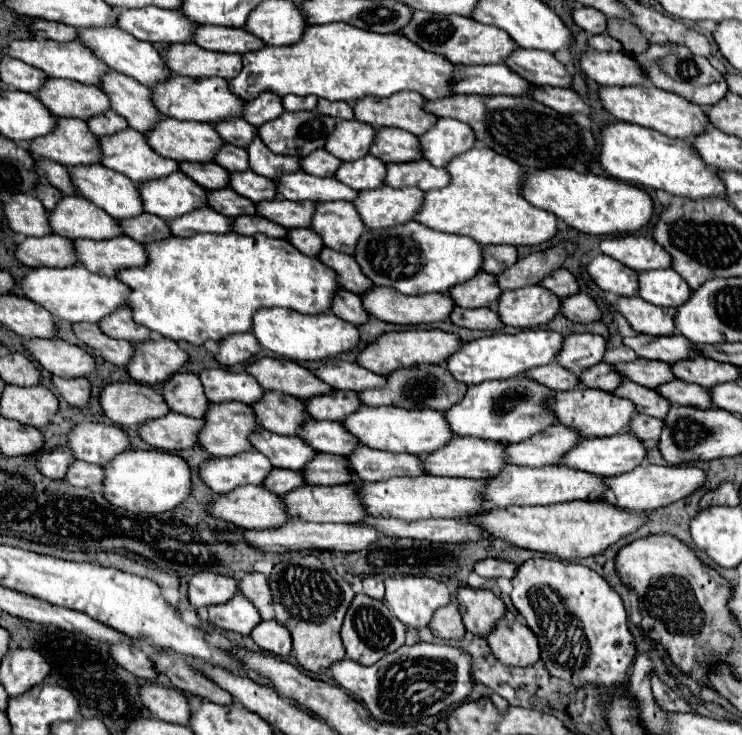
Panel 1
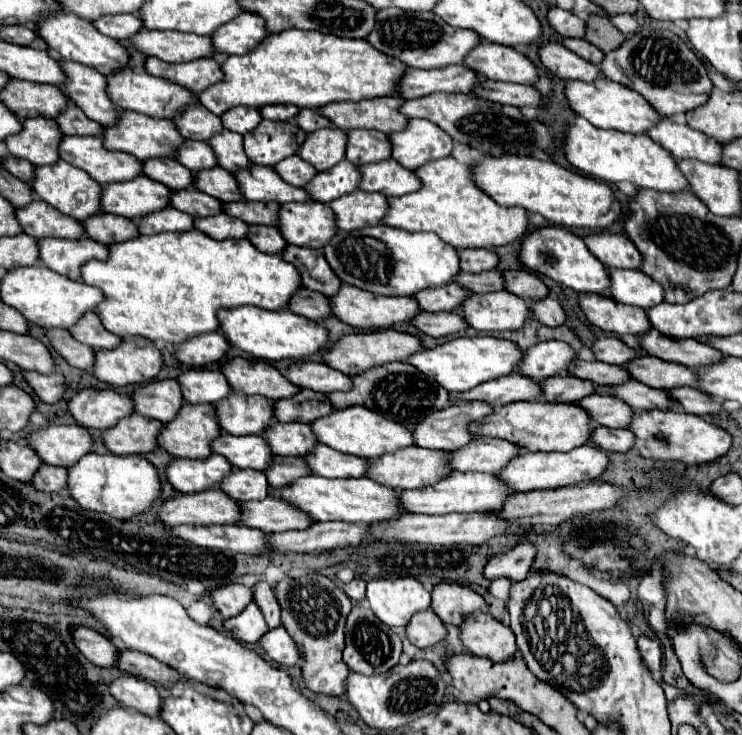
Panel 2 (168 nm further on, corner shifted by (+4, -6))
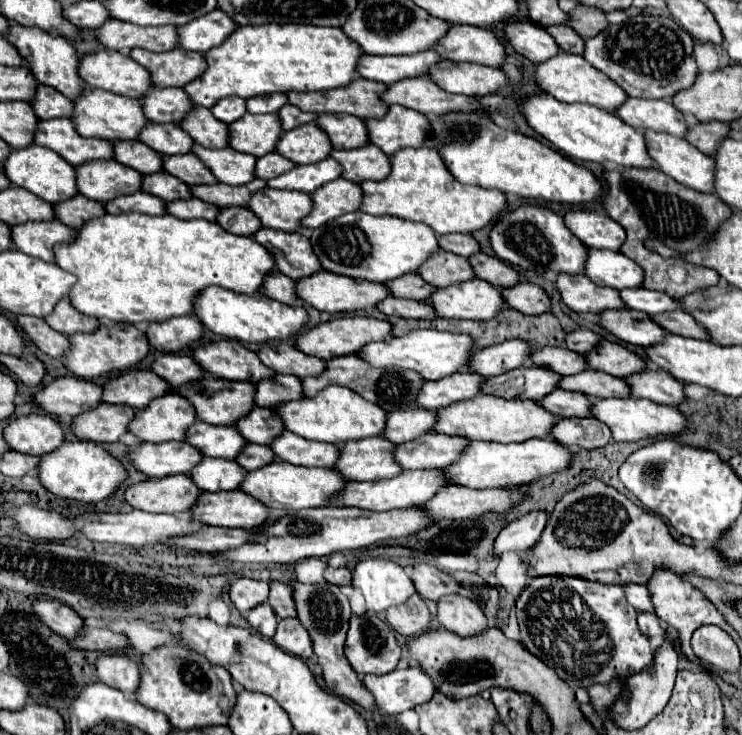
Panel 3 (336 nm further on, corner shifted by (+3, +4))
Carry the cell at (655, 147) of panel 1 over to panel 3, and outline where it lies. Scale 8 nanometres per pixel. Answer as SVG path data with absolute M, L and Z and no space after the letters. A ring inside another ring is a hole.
M533 94L519 102L517 110L525 116L527 124L559 148L565 156L591 162L609 162L623 168L653 168L653 160L647 156L643 134L607 110L595 108L593 104L565 104L547 94Z

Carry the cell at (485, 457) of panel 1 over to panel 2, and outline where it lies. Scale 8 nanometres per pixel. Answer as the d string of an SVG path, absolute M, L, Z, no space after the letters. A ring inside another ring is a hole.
M408 446L404 450L384 454L382 458L370 460L368 462L368 478L382 482L386 486L394 486L398 490L408 490L408 488L426 488L432 486L434 482L440 482L442 478L450 476L450 452L448 450L426 450L420 446Z

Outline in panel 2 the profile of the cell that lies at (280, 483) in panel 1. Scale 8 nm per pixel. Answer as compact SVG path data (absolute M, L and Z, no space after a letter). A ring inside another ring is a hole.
M234 470L224 482L220 490L224 490L230 498L248 502L248 500L262 500L268 496L268 480L266 474L260 470Z

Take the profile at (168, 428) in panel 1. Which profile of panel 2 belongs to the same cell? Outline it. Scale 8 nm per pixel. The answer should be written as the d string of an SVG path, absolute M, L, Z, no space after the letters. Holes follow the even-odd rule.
M142 414L122 418L114 428L102 434L104 444L114 454L146 454L158 448L158 434L164 424Z

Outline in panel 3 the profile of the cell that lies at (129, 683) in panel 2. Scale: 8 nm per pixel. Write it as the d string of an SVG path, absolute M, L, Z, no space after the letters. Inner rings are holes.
M103 654L95 662L97 678L125 694L135 694L139 686L139 666L125 654Z

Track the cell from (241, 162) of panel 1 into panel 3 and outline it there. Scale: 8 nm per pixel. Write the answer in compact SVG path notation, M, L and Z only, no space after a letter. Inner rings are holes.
M147 124L143 128L143 136L139 136L139 142L147 144L159 154L187 154L191 152L193 140L183 132L177 124Z

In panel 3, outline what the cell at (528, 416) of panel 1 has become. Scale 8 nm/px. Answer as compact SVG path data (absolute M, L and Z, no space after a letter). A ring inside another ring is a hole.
M405 408L387 412L387 428L383 430L383 438L393 444L415 440L427 434L435 424L435 412L423 408Z

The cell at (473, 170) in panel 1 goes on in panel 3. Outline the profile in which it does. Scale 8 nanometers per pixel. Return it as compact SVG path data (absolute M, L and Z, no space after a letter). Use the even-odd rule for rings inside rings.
M403 148L391 154L391 172L381 182L361 182L363 202L361 212L365 214L391 214L397 218L423 222L437 234L451 232L473 232L493 224L507 202L503 192L487 190L481 186L465 186L453 180L445 168L443 158L433 148Z

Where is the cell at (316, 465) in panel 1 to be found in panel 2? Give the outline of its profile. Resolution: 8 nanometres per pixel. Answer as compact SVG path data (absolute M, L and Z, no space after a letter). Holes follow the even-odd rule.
M278 456L278 458L274 458L274 462L266 468L264 474L268 476L268 482L270 482L272 488L282 490L282 488L286 488L288 484L296 482L298 478L310 476L312 470L306 466L306 460L304 460L304 458L284 458L284 456Z

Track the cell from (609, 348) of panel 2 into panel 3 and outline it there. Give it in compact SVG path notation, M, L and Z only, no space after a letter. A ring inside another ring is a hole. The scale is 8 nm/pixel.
M577 328L569 334L565 334L567 350L573 350L577 354L587 354L591 348L595 348L597 342L599 342L599 336L591 330L585 330L585 328Z

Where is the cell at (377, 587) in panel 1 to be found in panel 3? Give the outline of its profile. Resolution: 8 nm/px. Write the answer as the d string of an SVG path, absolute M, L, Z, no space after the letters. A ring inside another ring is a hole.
M327 566L323 576L325 576L325 580L329 584L337 584L337 586L349 586L351 584L351 572L347 568L331 568L331 566Z

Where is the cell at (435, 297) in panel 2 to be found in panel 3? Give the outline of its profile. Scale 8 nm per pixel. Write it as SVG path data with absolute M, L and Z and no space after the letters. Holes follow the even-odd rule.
M399 276L399 280L389 280L387 284L387 290L393 294L393 296L399 296L399 298L411 298L411 300L423 300L429 292L433 292L435 288L431 284L427 284L421 276Z

